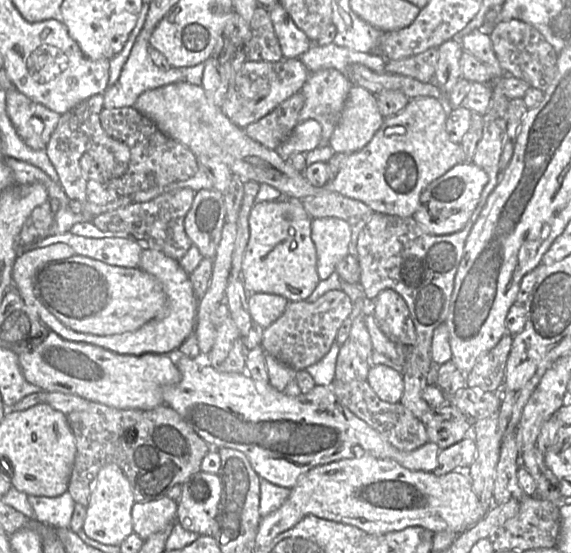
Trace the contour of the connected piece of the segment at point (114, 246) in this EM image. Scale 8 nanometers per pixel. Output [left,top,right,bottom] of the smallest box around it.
[20,232,143,268]

